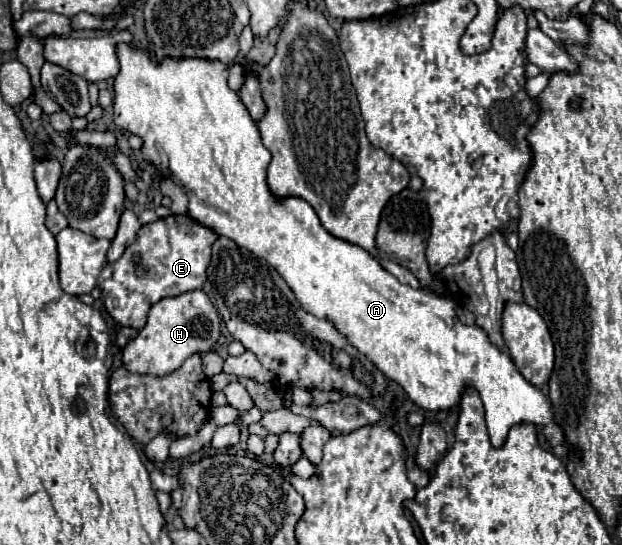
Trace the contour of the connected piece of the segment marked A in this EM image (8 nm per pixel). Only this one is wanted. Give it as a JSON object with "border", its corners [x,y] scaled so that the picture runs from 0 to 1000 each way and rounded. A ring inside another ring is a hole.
{"border":[[[198,79],[188,86],[188,101],[191,101],[191,112],[195,112],[195,130],[191,130],[191,138],[185,141],[185,156],[182,156],[182,163],[185,163],[185,226],[188,226],[191,233],[198,233],[198,237],[204,237],[204,240],[211,240],[211,244],[230,251],[230,288],[233,288],[240,299],[246,299],[262,321],[268,321],[268,325],[275,325],[281,336],[291,336],[291,339],[294,339],[294,347],[301,350],[301,361],[304,361],[304,394],[307,394],[314,406],[320,406],[323,413],[342,420],[349,431],[378,442],[384,453],[391,453],[391,457],[410,464],[413,472],[426,475],[436,490],[442,490],[445,501],[461,516],[461,523],[468,527],[468,534],[474,538],[474,545],[484,552],[484,560],[487,560],[490,571],[497,571],[497,574],[503,574],[503,578],[510,578],[510,582],[523,582],[523,585],[535,589],[539,600],[558,618],[558,626],[561,626],[574,644],[580,644],[593,662],[600,662],[629,699],[641,703],[641,706],[648,710],[648,717],[664,732],[664,739],[674,743],[677,750],[690,750],[690,754],[722,754],[722,750],[732,750],[732,747],[738,747],[738,739],[741,739],[748,717],[751,717],[751,714],[764,714],[764,717],[773,725],[773,736],[777,736],[777,743],[780,743],[780,772],[783,772],[789,817],[793,817],[796,824],[809,820],[809,813],[812,813],[812,806],[815,806],[815,794],[818,794],[818,787],[822,787],[825,780],[850,776],[850,780],[860,780],[863,787],[870,787],[870,794],[873,794],[873,802],[879,806],[879,813],[883,813],[883,820],[886,820],[886,828],[889,828],[892,839],[902,839],[902,842],[915,839],[915,828],[921,828],[921,824],[918,824],[918,817],[912,817],[912,806],[905,802],[905,791],[899,787],[899,780],[892,780],[892,761],[889,761],[889,750],[886,750],[886,736],[873,725],[873,717],[870,717],[867,710],[854,706],[854,703],[831,681],[831,673],[828,673],[822,651],[802,644],[802,640],[786,626],[786,618],[783,618],[783,611],[780,611],[777,604],[770,604],[767,596],[754,600],[754,596],[744,596],[741,589],[735,589],[732,556],[728,556],[725,549],[706,545],[706,541],[690,538],[690,534],[683,534],[683,530],[664,530],[664,527],[658,527],[658,523],[641,519],[641,516],[638,516],[629,501],[622,501],[587,457],[580,457],[580,453],[574,453],[574,450],[564,450],[564,446],[558,446],[558,442],[548,442],[548,439],[529,431],[529,428],[519,420],[519,413],[516,413],[510,391],[503,387],[503,380],[500,380],[494,369],[487,369],[487,365],[481,365],[481,361],[442,365],[442,361],[436,358],[436,350],[432,350],[432,343],[429,343],[429,303],[436,299],[436,281],[432,281],[429,270],[420,262],[416,237],[413,237],[410,222],[404,218],[400,204],[397,204],[394,193],[384,185],[381,171],[371,167],[371,163],[365,160],[365,138],[368,138],[365,119],[359,119],[359,116],[352,116],[352,112],[330,112],[330,108],[294,108],[294,112],[288,112],[288,116],[278,112],[278,108],[265,108],[262,116],[249,116],[240,101],[233,101],[233,97],[227,97],[227,94],[217,94],[211,83],[198,83]]]}

